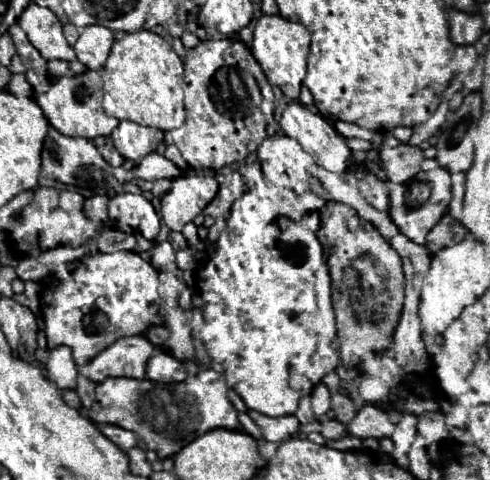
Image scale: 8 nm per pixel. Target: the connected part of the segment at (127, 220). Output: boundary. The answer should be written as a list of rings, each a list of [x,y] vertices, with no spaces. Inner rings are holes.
[[[121,192],[107,200],[109,218],[121,226],[137,230],[145,240],[153,240],[161,228],[159,214],[153,204],[147,202],[141,194]]]

